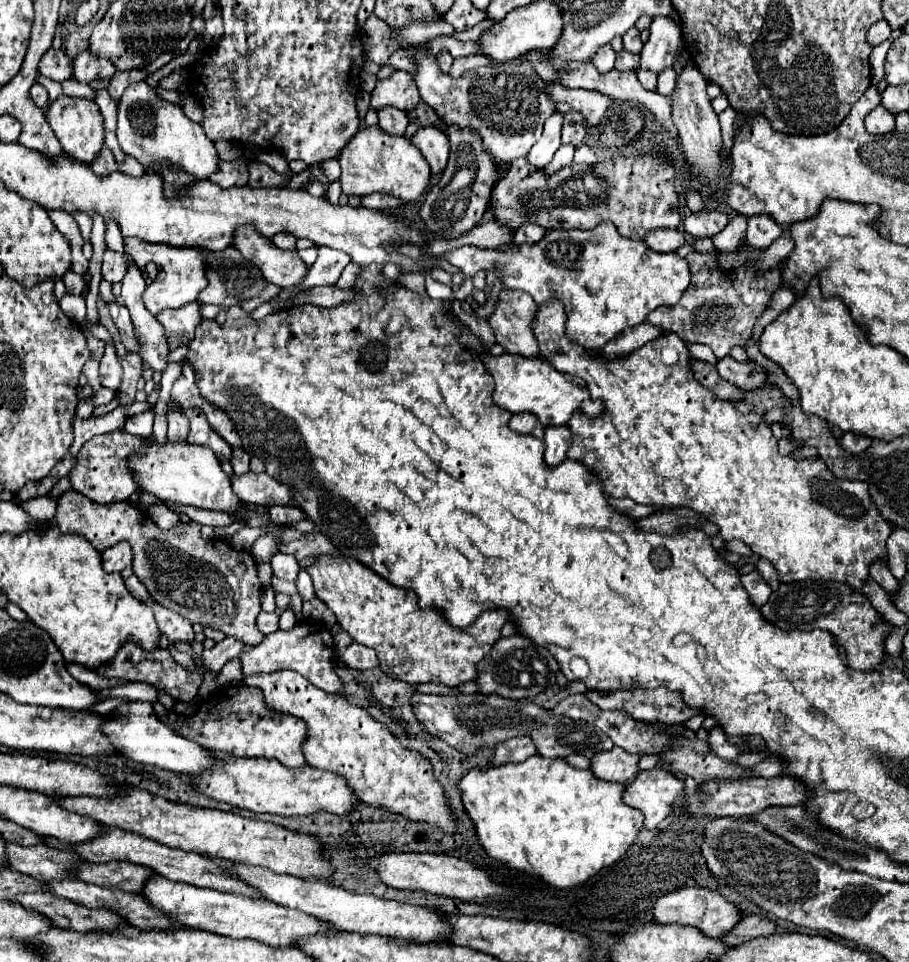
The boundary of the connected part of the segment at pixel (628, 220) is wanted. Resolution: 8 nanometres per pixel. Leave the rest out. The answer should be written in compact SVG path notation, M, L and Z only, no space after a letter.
M658 152L646 156L624 156L614 154L606 162L598 162L596 166L580 166L570 162L568 166L556 170L554 174L544 174L542 168L532 166L526 158L518 158L508 168L508 190L494 190L492 204L490 204L492 216L500 226L506 226L508 230L516 232L522 222L534 222L542 226L544 230L590 230L602 220L612 222L618 232L632 240L642 240L648 230L654 228L678 228L680 224L680 206L678 206L678 194L674 190L674 166L666 160L660 160Z

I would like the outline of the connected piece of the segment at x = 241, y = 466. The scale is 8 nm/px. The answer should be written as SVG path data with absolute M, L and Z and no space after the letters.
M234 448L232 450L232 458L230 458L230 464L234 468L234 474L244 474L248 472L248 464L250 464L250 456L242 450L242 448Z

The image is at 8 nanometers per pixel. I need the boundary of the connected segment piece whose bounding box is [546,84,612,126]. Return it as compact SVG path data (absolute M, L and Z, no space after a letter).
M548 84L546 94L554 102L556 112L566 114L570 110L580 110L580 112L584 112L588 124L592 124L592 126L606 120L610 114L610 106L612 106L612 100L598 92L582 90L582 88L572 90L562 84Z

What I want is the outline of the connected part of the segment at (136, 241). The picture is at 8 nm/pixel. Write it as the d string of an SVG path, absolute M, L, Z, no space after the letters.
M124 238L124 250L130 254L138 264L146 262L156 262L160 266L160 272L153 283L144 290L144 306L156 316L164 308L180 308L186 306L188 302L194 302L196 296L206 288L206 276L204 276L204 260L202 254L204 250L198 248L174 248L174 246L162 246L162 244L152 244L144 242L140 238Z

